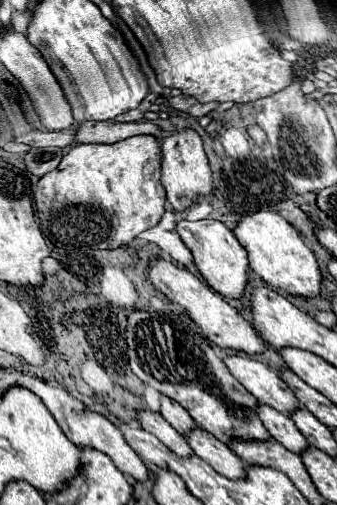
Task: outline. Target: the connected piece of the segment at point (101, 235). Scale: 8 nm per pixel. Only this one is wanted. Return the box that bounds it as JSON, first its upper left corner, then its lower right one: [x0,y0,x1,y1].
[35,136,165,250]

